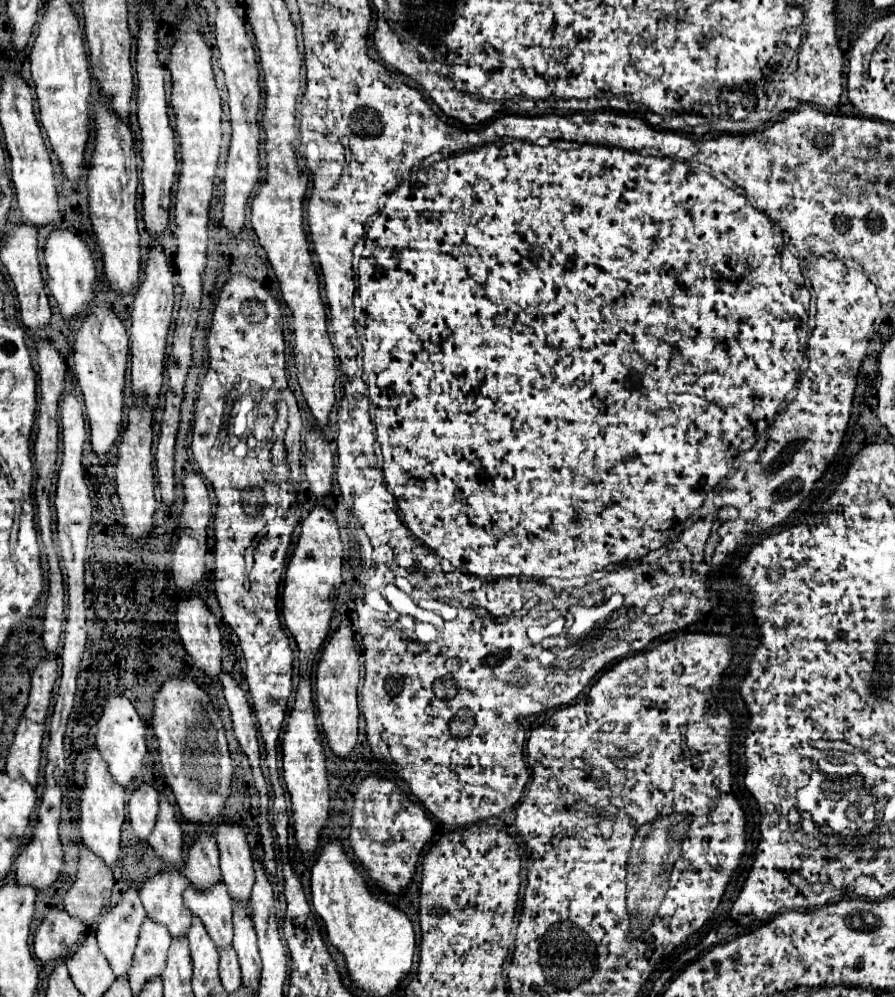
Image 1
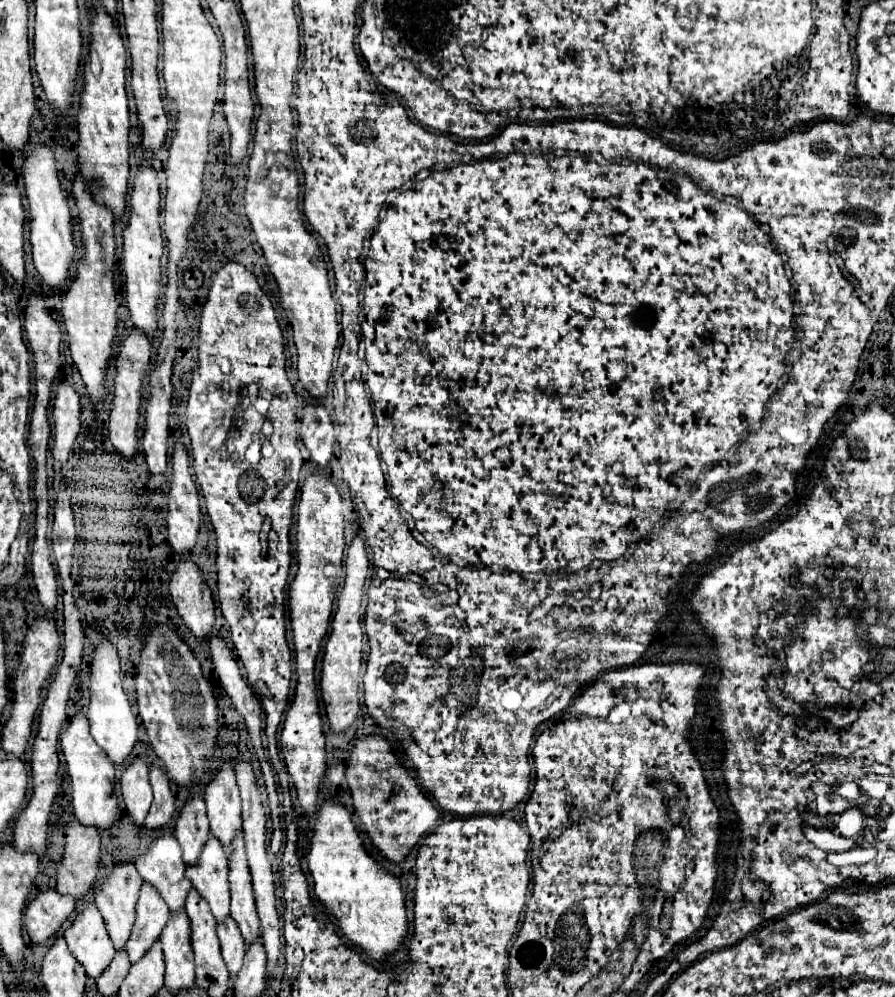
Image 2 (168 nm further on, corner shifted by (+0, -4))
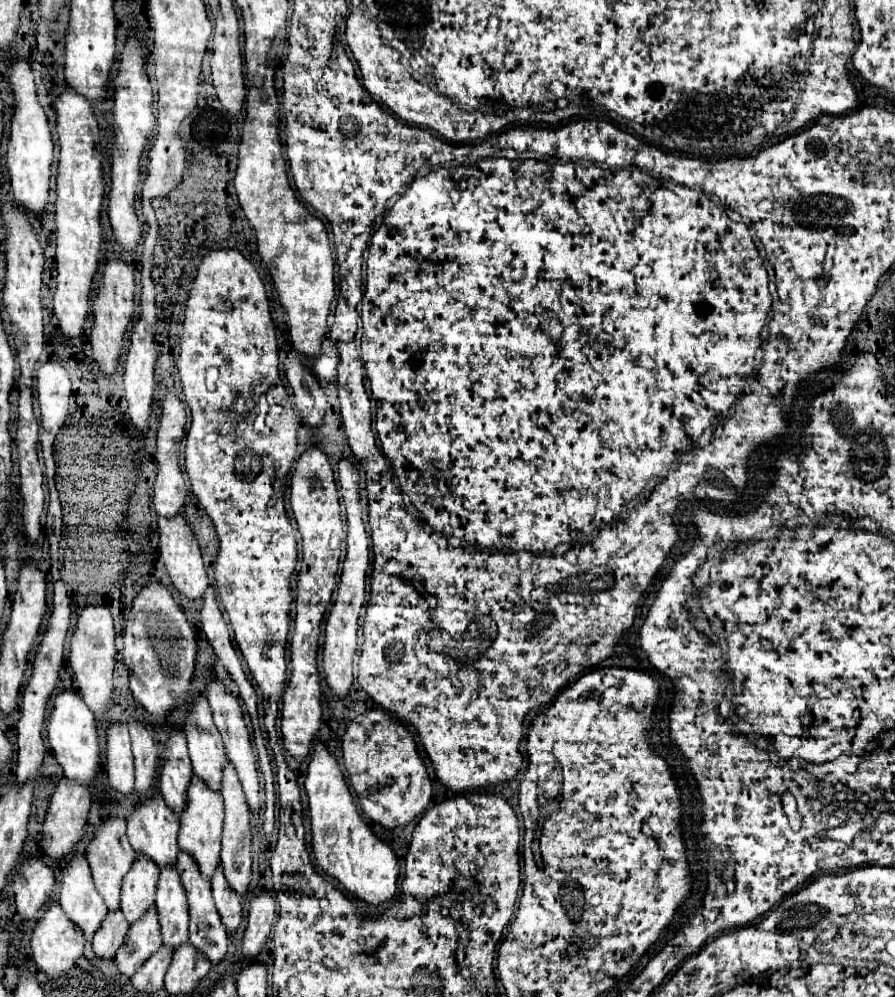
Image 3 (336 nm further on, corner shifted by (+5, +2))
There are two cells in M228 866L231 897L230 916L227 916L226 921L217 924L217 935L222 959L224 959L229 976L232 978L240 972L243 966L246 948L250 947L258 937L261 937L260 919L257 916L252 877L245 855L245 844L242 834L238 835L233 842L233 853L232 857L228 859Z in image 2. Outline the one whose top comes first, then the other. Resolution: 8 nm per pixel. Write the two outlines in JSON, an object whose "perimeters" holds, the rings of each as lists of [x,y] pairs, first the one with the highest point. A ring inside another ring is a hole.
{"perimeters":[[[[238,835],[233,842],[232,857],[228,859],[229,888],[231,897],[230,917],[240,929],[245,947],[250,947],[261,937],[260,919],[257,916],[243,835]]],[[[227,916],[226,921],[217,924],[217,935],[221,956],[224,959],[229,976],[234,977],[243,966],[246,947],[244,938],[234,919]]]]}

